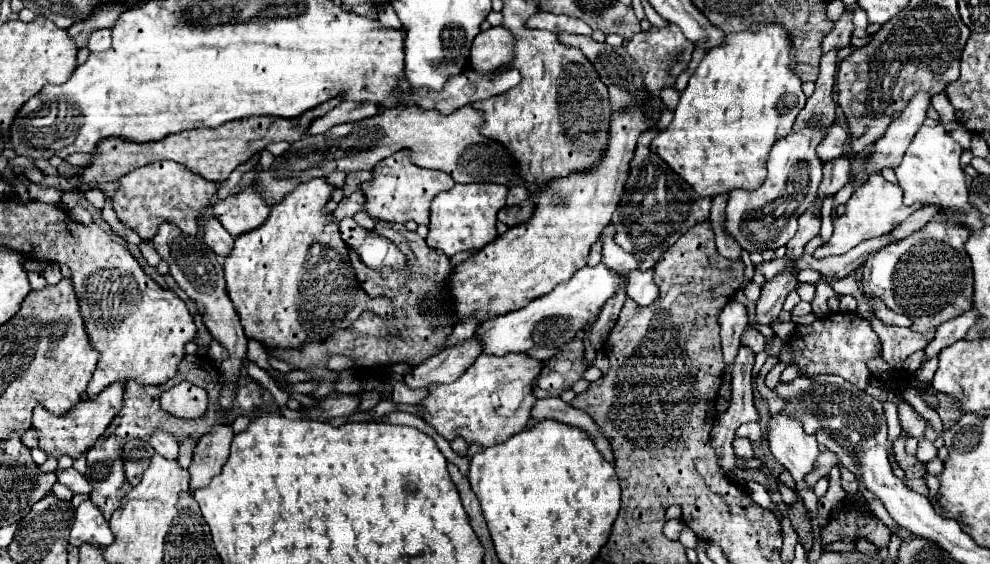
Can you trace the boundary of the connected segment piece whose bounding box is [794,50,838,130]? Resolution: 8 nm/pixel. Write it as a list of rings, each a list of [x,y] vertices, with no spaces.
[[[832,50],[822,56],[816,90],[806,100],[806,106],[800,110],[800,114],[794,122],[794,130],[800,130],[808,122],[816,122],[820,126],[828,126],[834,122],[836,104],[832,100],[832,86],[834,86],[834,74],[836,74],[836,66],[838,66],[836,54],[838,54],[838,50]]]

